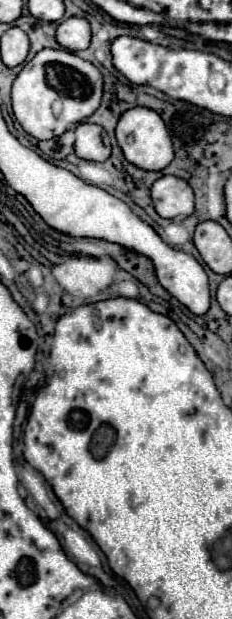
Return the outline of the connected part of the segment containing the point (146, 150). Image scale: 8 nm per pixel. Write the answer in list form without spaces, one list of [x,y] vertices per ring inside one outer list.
[[[131,108],[131,110],[127,110],[119,118],[115,136],[117,136],[117,142],[119,142],[127,162],[131,162],[133,166],[137,166],[141,170],[161,172],[173,160],[173,146],[171,146],[169,132],[167,132],[165,122],[161,120],[161,116],[155,114],[153,110],[147,110],[147,108]]]

